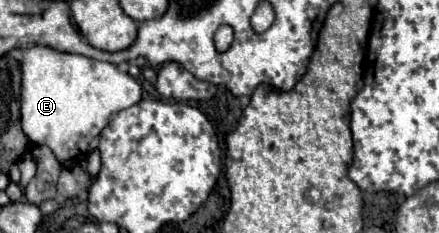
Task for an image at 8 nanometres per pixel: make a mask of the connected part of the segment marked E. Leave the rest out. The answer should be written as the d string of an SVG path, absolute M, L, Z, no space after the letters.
M40 45L24 51L22 129L32 143L50 147L60 163L82 159L90 141L110 125L110 117L136 105L140 99L142 85L114 63L60 53Z

